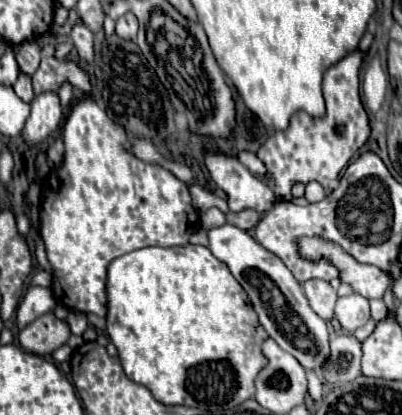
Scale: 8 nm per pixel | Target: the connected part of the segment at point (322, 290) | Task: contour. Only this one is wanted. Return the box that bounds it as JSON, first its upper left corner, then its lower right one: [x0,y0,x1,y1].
[305,281,337,321]

